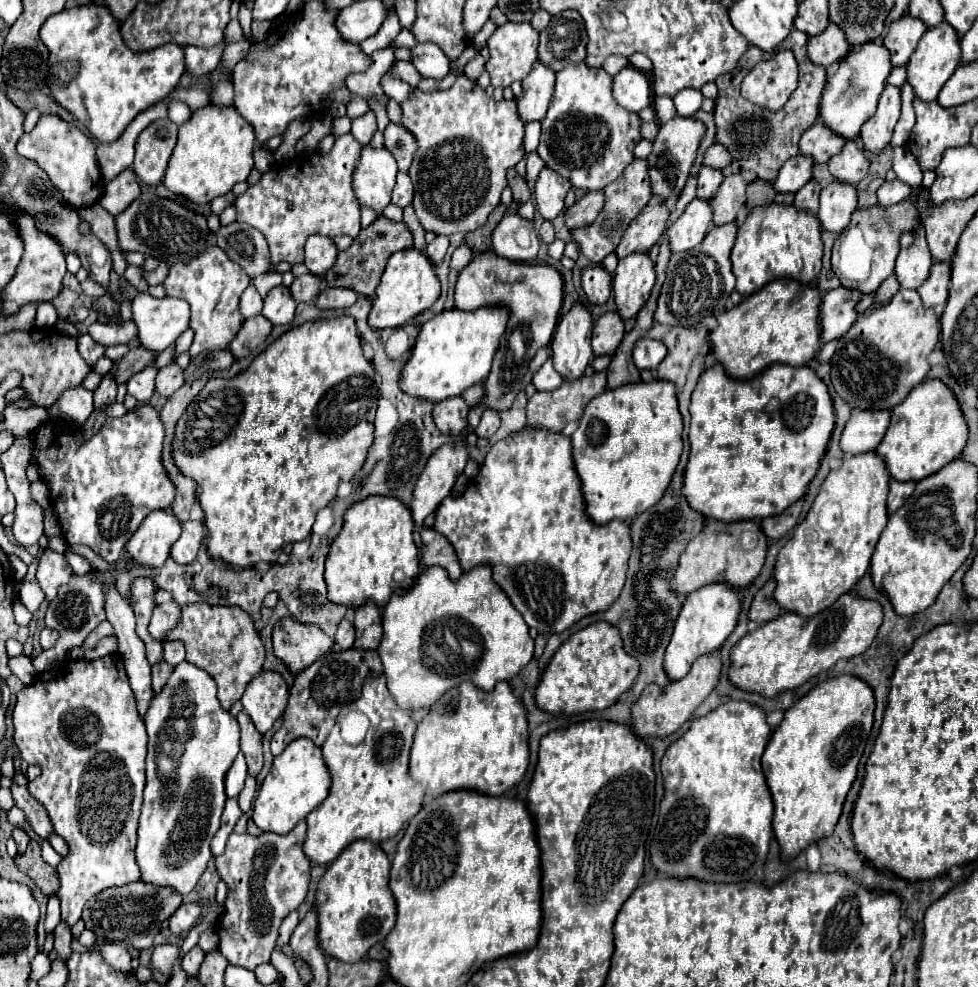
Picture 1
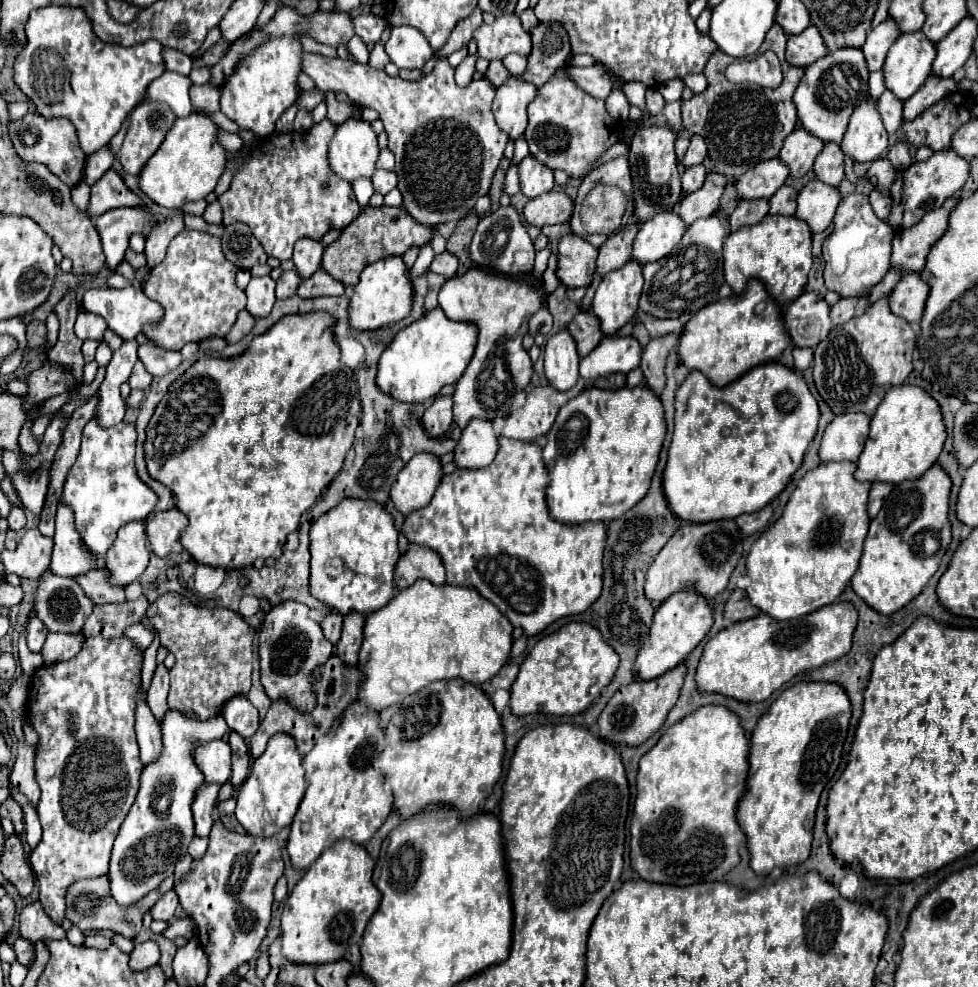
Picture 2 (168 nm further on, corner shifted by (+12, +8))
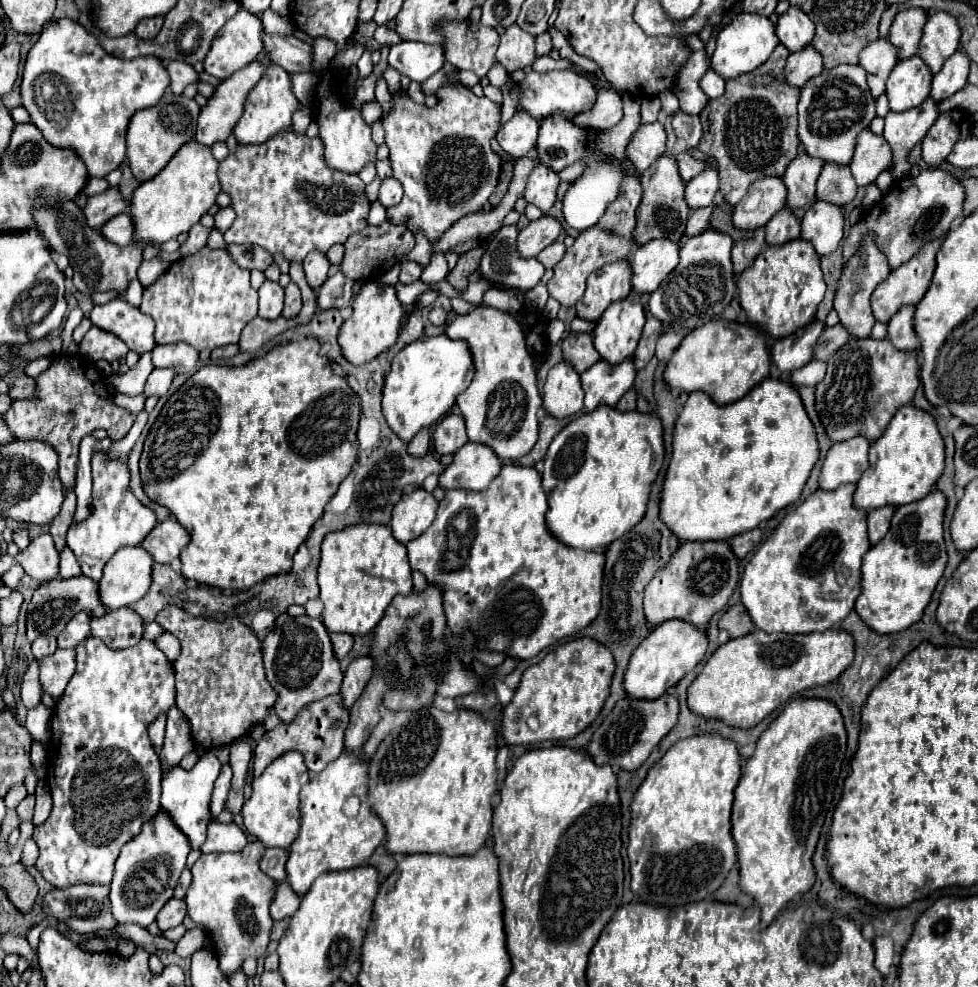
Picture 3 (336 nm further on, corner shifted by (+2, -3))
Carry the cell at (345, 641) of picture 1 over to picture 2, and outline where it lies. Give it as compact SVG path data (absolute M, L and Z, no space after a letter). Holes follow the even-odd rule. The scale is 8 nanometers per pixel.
M329 613L325 619L323 619L323 623L321 623L321 627L323 627L323 633L325 633L325 637L335 645L337 641L339 641L339 637L341 637L341 627L343 627L343 617L339 617L339 613Z

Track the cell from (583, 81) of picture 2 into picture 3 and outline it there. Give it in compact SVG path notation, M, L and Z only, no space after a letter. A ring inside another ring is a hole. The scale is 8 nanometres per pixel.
M531 70L531 72L527 72L527 76L523 80L521 102L519 102L517 110L527 110L533 118L541 120L541 118L553 114L555 110L573 112L573 114L589 112L595 106L595 100L597 100L597 86L591 80L587 80L583 74L579 74L579 72L561 70L561 72L537 74L537 72Z

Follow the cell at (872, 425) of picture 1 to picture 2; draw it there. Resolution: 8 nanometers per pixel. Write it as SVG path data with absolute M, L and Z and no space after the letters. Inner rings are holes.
M863 413L837 415L825 429L819 457L823 463L829 461L857 461L863 445L869 437L869 417Z

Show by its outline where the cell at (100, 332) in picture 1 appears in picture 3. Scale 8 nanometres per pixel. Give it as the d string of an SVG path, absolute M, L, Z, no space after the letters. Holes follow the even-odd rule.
M91 328L79 346L79 354L91 362L101 360L101 358L107 362L115 362L117 358L125 356L127 352L129 352L129 348L121 340L117 340L113 334L105 332L105 330L97 330L97 328Z

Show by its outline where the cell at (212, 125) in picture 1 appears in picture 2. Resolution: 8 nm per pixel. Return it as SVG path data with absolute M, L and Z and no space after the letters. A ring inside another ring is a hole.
M199 113L177 119L163 145L155 151L151 161L139 173L139 189L157 205L165 209L181 209L187 201L205 199L217 185L227 165L227 153L217 143L217 125Z

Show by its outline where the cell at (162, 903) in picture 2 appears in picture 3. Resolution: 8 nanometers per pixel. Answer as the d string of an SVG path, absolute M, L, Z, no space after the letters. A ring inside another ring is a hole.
M171 898L169 904L165 904L165 908L157 914L157 924L165 932L169 928L179 926L185 916L187 916L187 904L185 904L185 900Z

